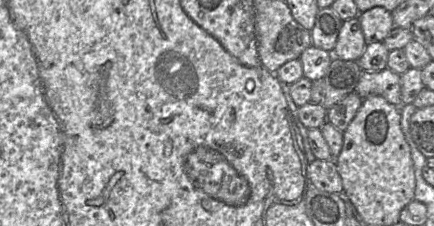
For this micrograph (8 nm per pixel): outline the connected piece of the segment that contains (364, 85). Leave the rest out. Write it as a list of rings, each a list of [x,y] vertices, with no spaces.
[[[389,68],[382,71],[363,72],[355,92],[362,98],[381,96],[395,106],[401,103],[401,75]]]

